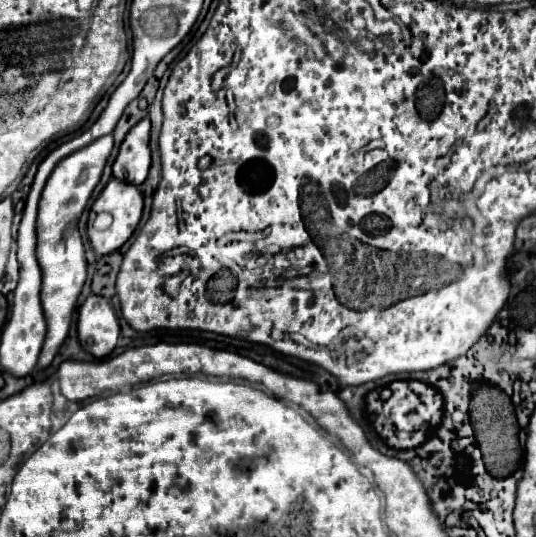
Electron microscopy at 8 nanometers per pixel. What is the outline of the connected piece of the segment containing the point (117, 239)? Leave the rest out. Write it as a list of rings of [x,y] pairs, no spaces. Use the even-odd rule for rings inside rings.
[[[112,179],[104,187],[104,191],[100,193],[100,197],[94,201],[94,205],[92,205],[92,213],[90,215],[94,217],[98,213],[110,213],[112,219],[114,219],[112,225],[106,231],[96,231],[92,227],[94,219],[88,221],[88,239],[90,239],[90,245],[92,245],[94,253],[98,257],[102,257],[102,255],[108,255],[110,251],[114,253],[116,249],[120,249],[130,239],[130,235],[134,233],[134,229],[136,229],[136,225],[138,225],[138,221],[142,217],[142,195],[140,195],[138,187],[130,185],[130,183],[124,183],[124,181],[118,181],[118,179]]]

